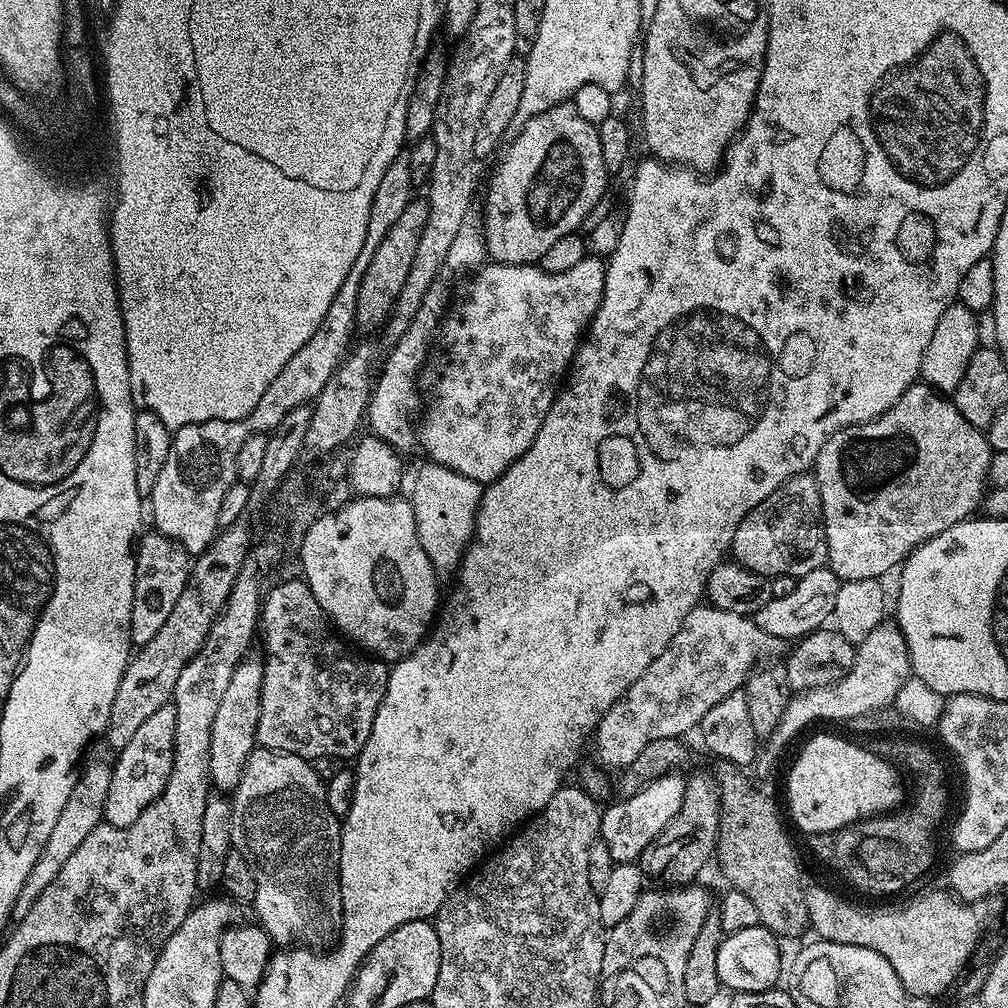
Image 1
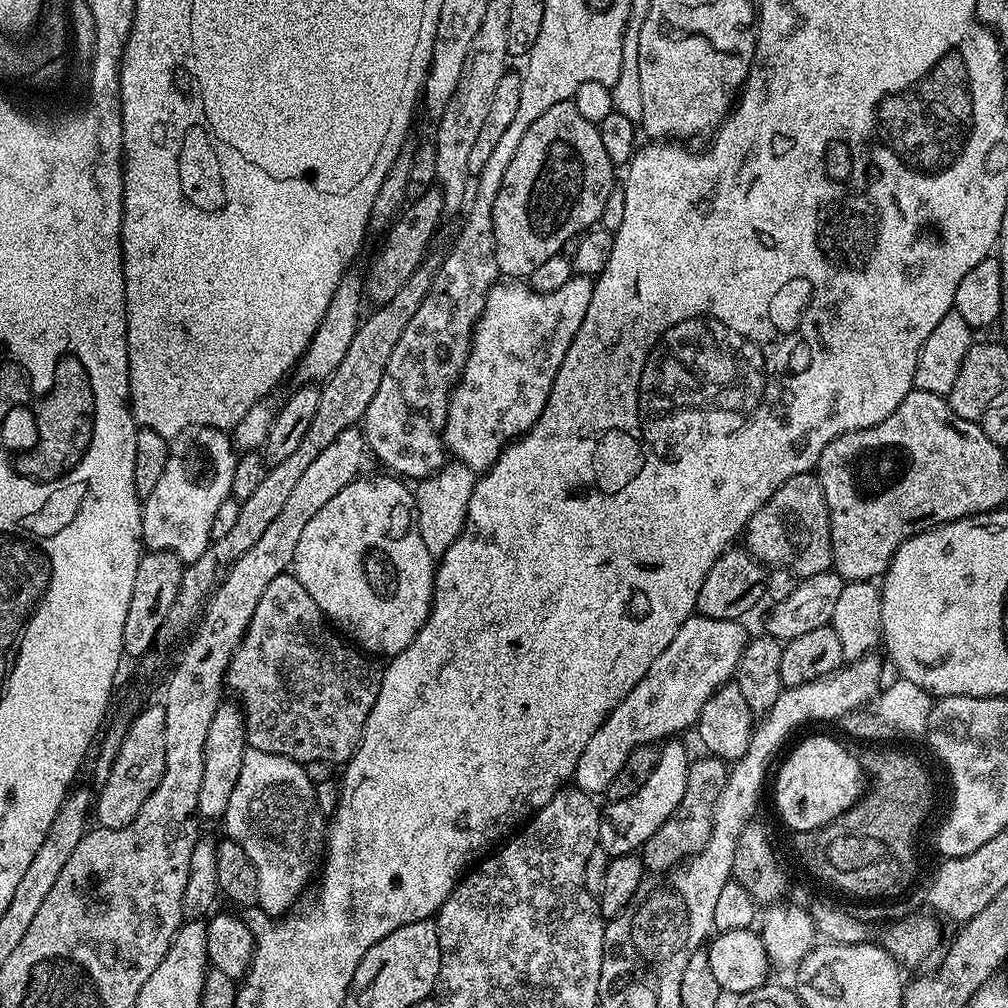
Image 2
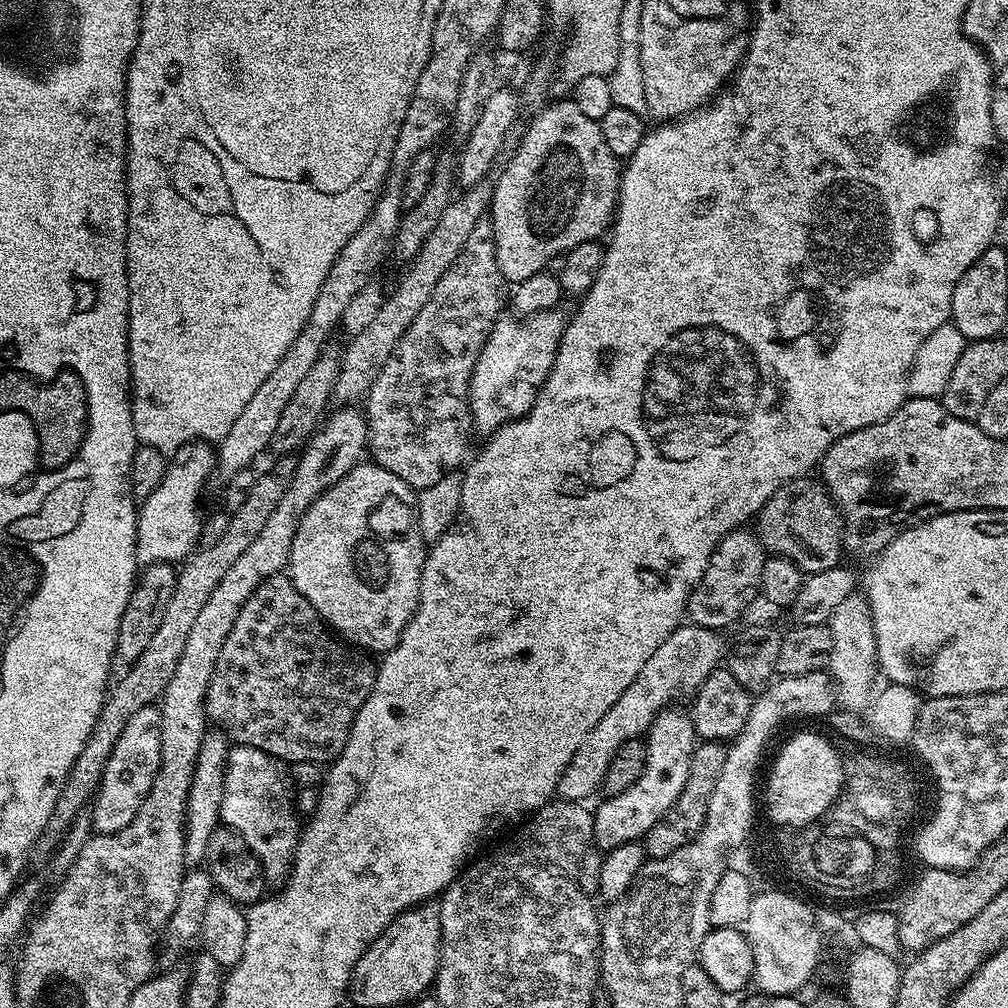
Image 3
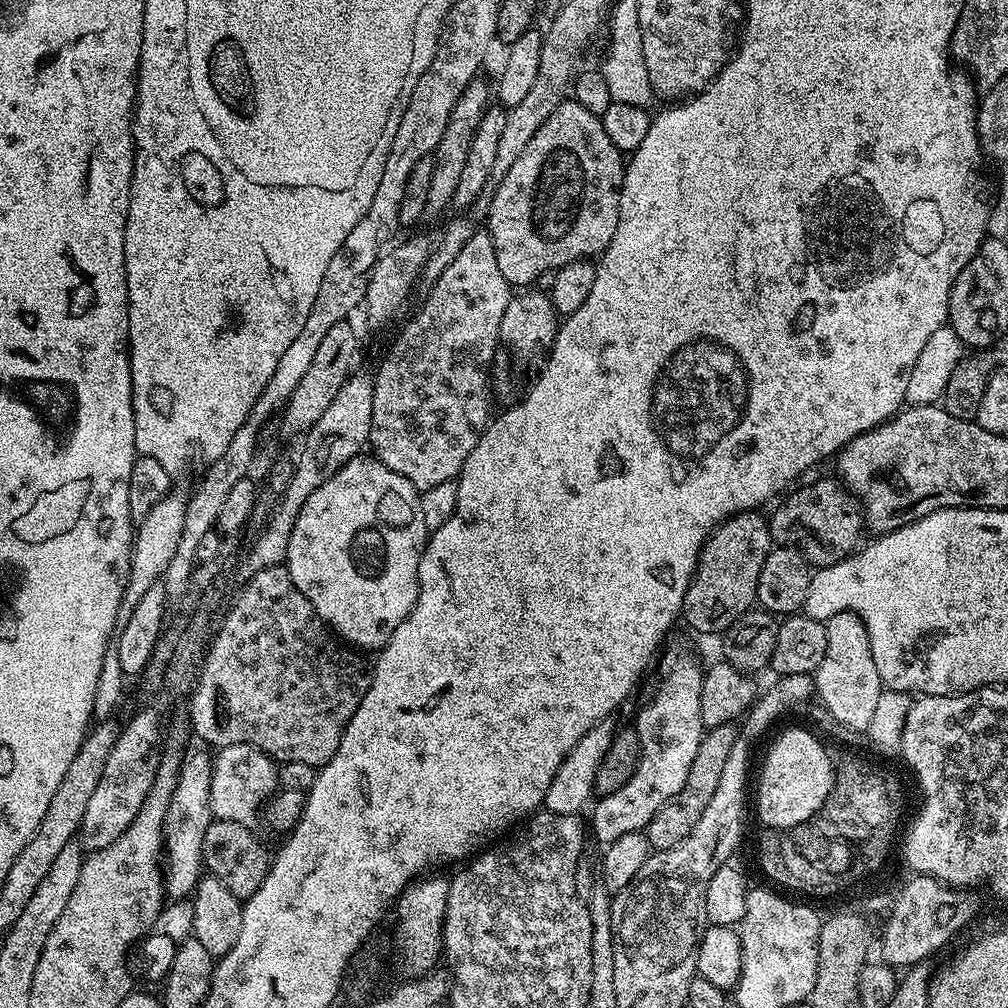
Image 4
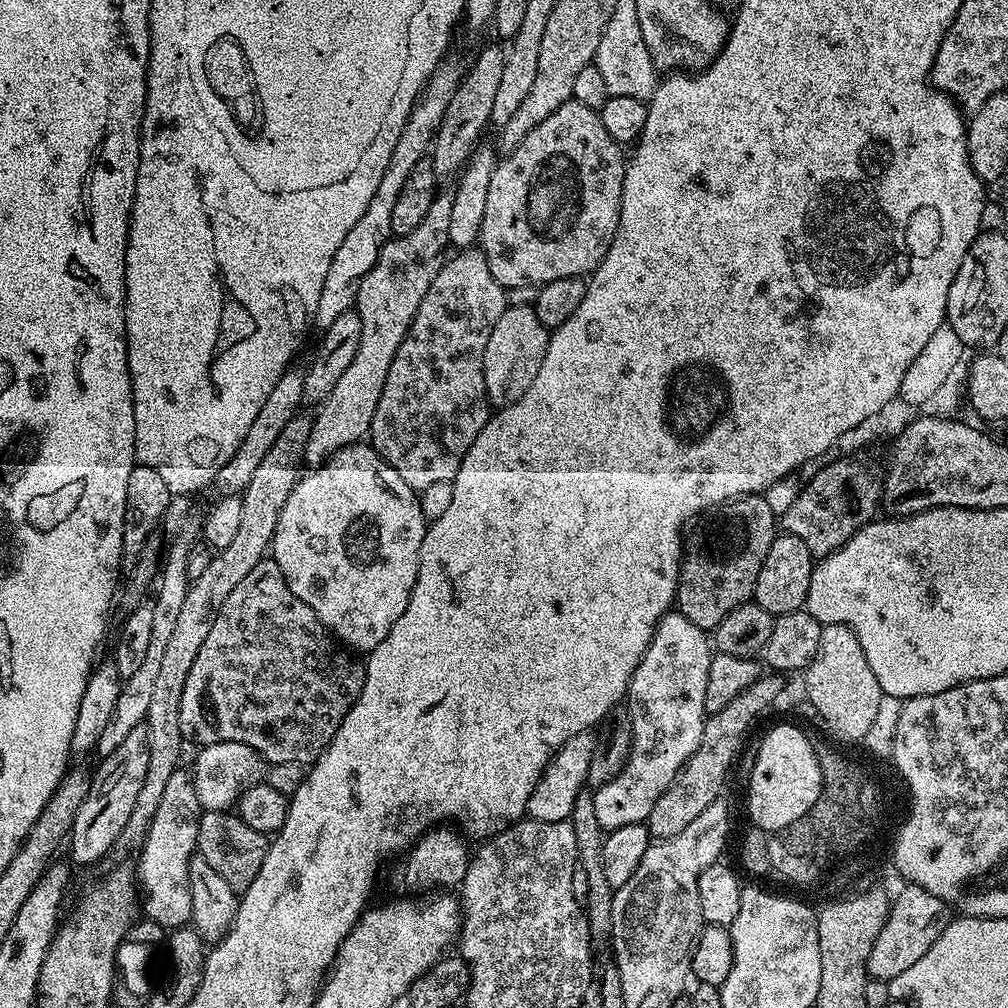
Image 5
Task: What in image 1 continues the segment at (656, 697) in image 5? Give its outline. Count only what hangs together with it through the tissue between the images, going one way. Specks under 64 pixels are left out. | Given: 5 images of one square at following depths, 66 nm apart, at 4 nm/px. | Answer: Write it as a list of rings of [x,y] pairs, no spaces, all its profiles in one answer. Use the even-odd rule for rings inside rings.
[[[669,774],[650,781],[638,794],[617,799],[617,804],[603,809],[600,818],[599,839],[606,842],[610,849],[610,858],[616,864],[635,864],[643,857],[647,848],[656,843],[658,834],[666,830],[670,818],[678,814],[678,806],[682,806],[685,777],[680,774]]]

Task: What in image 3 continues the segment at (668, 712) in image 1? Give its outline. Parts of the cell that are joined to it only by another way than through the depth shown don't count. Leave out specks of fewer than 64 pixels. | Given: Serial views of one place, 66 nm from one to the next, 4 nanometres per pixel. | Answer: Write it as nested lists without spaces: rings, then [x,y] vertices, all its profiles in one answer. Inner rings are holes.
[[[691,622],[681,623],[679,628],[654,650],[654,655],[642,666],[638,678],[626,686],[626,694],[602,714],[602,722],[586,734],[582,746],[574,754],[572,761],[566,766],[566,770],[560,779],[558,789],[559,799],[587,801],[587,796],[599,793],[604,787],[606,770],[610,770],[610,762],[618,754],[618,750],[628,740],[639,740],[648,731],[652,721],[665,711],[679,696],[691,697],[706,682],[711,672],[721,667],[726,656],[726,640],[719,631],[714,628],[703,628]]]

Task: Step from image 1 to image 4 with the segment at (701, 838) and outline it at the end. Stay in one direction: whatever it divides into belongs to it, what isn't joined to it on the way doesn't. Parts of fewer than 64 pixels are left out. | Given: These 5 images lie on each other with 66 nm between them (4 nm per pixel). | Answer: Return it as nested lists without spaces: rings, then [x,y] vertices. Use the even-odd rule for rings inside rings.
[[[736,724],[714,726],[705,731],[698,746],[698,755],[694,757],[694,762],[690,762],[686,786],[682,786],[682,790],[678,790],[678,794],[674,794],[674,798],[670,798],[670,802],[666,802],[662,810],[658,810],[658,814],[654,814],[654,818],[648,823],[646,831],[653,850],[657,852],[670,850],[670,846],[678,846],[678,842],[682,842],[682,838],[686,838],[686,834],[694,830],[698,818],[702,818],[702,810],[706,810],[710,798],[714,798],[714,790],[718,790],[718,778],[722,778],[722,769],[726,766],[730,746],[734,746],[737,735]]]

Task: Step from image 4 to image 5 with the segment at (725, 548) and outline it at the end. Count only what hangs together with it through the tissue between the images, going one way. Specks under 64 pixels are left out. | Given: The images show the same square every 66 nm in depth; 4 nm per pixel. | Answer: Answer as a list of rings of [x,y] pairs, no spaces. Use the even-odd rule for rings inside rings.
[[[764,494],[740,496],[711,513],[713,524],[689,535],[682,545],[675,607],[694,626],[714,630],[730,610],[753,599],[758,570],[766,562],[770,542],[778,535],[778,516]]]

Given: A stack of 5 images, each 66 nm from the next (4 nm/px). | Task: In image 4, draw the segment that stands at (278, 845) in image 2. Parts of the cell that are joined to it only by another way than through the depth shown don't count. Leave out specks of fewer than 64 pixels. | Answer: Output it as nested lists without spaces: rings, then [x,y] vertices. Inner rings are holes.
[[[231,744],[215,753],[210,778],[210,810],[215,819],[252,826],[261,815],[265,801],[271,799],[277,788],[277,761],[262,750],[245,744]]]

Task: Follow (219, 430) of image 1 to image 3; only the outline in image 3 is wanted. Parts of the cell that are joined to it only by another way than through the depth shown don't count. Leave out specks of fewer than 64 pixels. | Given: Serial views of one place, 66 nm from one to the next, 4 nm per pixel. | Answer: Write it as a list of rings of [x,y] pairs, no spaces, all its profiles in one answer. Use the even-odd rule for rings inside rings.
[[[189,441],[173,455],[160,486],[138,508],[136,561],[141,567],[178,564],[195,551],[202,526],[198,500],[204,488],[207,489],[215,467],[215,449],[205,441]]]

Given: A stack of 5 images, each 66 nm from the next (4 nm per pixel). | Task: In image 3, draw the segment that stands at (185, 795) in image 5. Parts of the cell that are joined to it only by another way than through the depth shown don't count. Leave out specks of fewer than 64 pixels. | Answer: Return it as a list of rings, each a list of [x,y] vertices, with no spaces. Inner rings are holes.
[[[205,731],[202,746],[198,746],[198,758],[194,766],[194,778],[188,791],[188,805],[184,815],[184,859],[189,865],[200,866],[205,863],[207,842],[217,828],[221,827],[220,807],[224,793],[224,771],[228,765],[230,741],[223,731]]]

